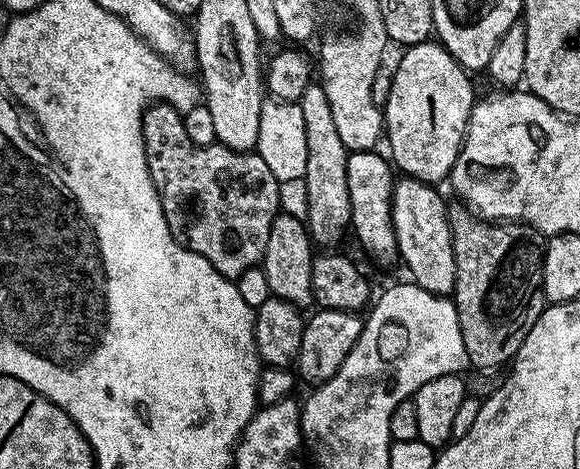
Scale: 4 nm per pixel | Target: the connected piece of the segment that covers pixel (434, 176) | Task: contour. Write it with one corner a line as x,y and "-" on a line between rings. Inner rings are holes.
438,41
418,43
402,53
404,55
400,57
391,75
392,88
389,89
386,106
382,108
385,143
391,146
389,159
398,170
399,167
403,170
404,176
422,183
439,185
442,179
444,182
450,176
459,151
463,148
463,139
467,136
471,110
477,102
475,87
471,84
472,76

